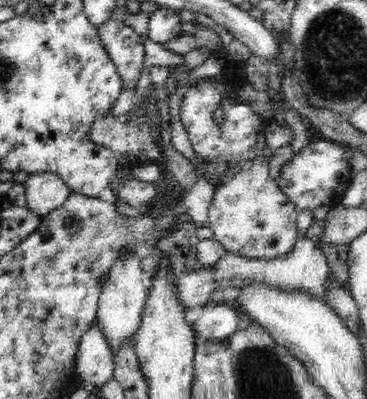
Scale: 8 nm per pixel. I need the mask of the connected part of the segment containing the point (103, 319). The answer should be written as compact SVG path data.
M129 256L121 259L114 266L110 267L110 270L105 274L105 278L102 282L101 293L99 296L99 307L95 321L99 323L104 337L108 339L110 343L110 349L112 349L112 355L115 358L115 352L119 349L124 341L127 341L132 335L135 335L140 330L140 323L143 314L143 306L145 305L148 289L144 286L142 281L142 266L138 256Z

